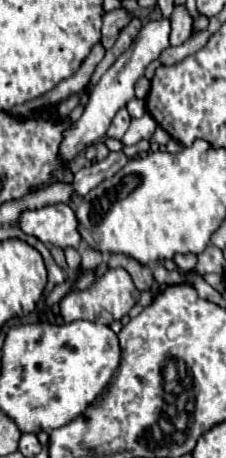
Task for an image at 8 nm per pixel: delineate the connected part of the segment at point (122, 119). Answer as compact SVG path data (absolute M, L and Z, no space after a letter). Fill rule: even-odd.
M119 109L117 115L113 117L109 129L107 129L107 137L111 137L111 139L121 139L123 133L129 129L129 123L131 123L131 117L129 117L127 109Z

